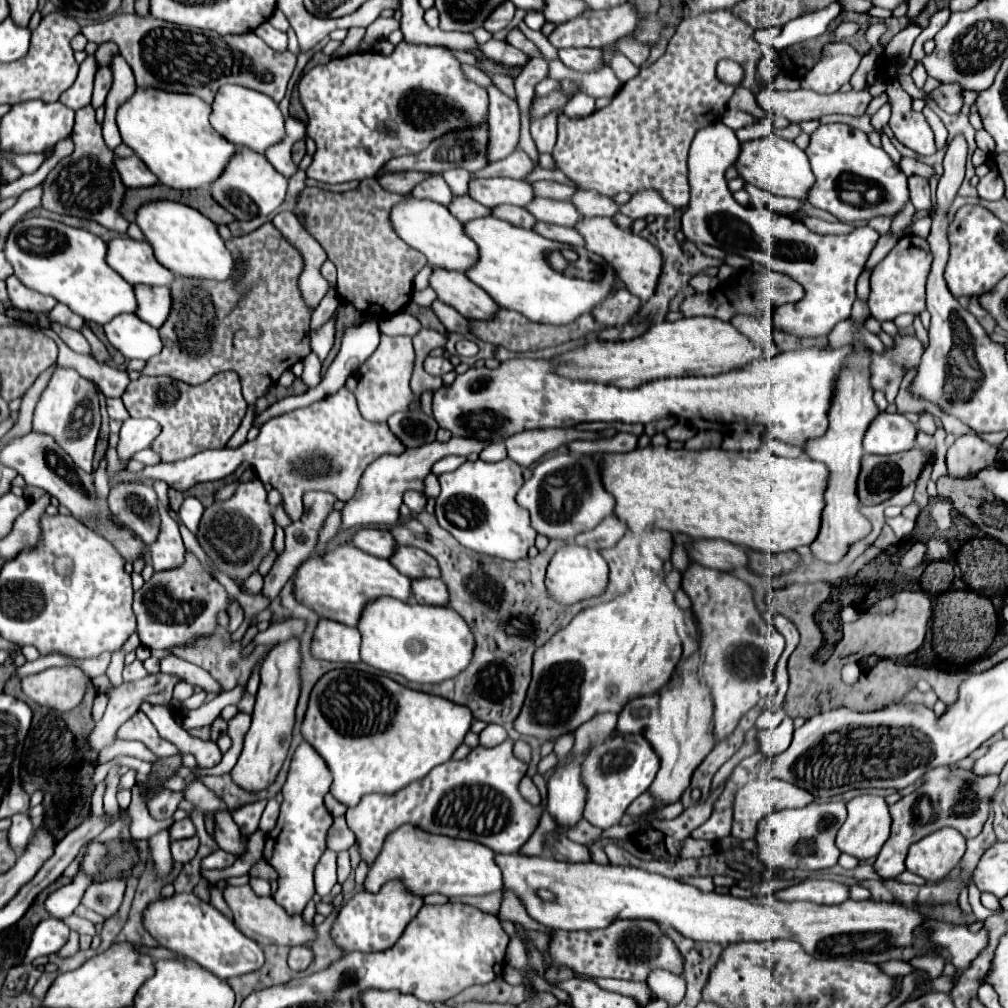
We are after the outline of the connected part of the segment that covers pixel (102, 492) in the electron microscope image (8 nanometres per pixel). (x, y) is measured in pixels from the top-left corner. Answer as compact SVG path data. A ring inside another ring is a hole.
M106 460L100 462L100 468L94 472L94 484L96 484L96 494L100 498L108 496L108 480L106 480Z

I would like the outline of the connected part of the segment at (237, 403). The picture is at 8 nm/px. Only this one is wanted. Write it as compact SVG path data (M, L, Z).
M236 372L216 374L206 384L198 386L188 386L184 382L170 380L168 376L140 376L138 380L130 382L122 402L130 416L148 416L160 422L162 432L152 442L152 450L160 454L162 462L174 462L206 448L226 446L248 408L240 392L240 380Z

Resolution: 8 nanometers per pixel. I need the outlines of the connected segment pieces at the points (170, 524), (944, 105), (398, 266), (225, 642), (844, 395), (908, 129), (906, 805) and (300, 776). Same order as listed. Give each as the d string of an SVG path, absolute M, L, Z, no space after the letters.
M158 502L160 512L160 532L154 544L150 544L150 558L154 570L166 570L176 568L182 562L184 556L184 544L178 530L178 524L170 518L168 508Z
M942 84L932 92L932 98L944 112L960 112L962 108L962 88L954 88L954 84Z
M370 178L370 180L362 180L356 190L350 190L344 194L336 194L336 192L322 190L322 188L304 188L304 192L300 194L300 198L296 202L296 210L304 212L306 230L322 244L322 248L328 254L328 260L334 262L334 266L338 270L338 282L336 282L338 298L342 302L352 304L362 314L372 316L372 306L386 308L388 316L398 314L412 296L414 274L426 264L426 258L422 256L422 252L408 246L396 234L394 226L390 224L390 210L404 200L406 200L406 196L388 192L378 184L376 178Z
M217 625L210 638L200 638L190 646L172 648L169 651L188 662L192 662L192 664L196 664L196 666L200 666L200 668L204 668L204 670L208 670L224 686L224 690L230 690L238 684L246 684L248 676L252 672L252 664L250 664L252 652L248 656L244 656L240 642L232 642L230 637L231 634L228 630Z
M858 346L858 352L850 356L850 360L846 362L846 368L840 372L836 380L836 392L834 392L834 400L828 412L828 420L830 420L828 432L822 438L812 440L810 446L806 446L808 458L824 462L830 468L830 484L826 490L826 508L822 512L820 536L810 546L812 554L818 560L828 562L828 564L840 562L848 554L850 546L866 538L872 530L870 520L860 512L860 498L856 490L858 474L860 474L860 460L864 456L862 438L870 422L880 414L880 410L876 408L872 400L874 392L868 384L866 368L868 368L868 352Z
M898 78L886 80L886 92L892 104L892 116L888 126L892 128L894 136L916 154L932 156L936 152L934 134L930 132L930 126L926 124L924 116L912 110L912 98L904 92Z
M936 768L926 772L924 784L914 790L912 794L904 796L900 802L890 806L892 814L892 834L886 840L884 848L880 850L874 868L876 872L888 880L900 876L904 868L904 860L908 854L908 848L922 840L924 836L944 828L952 826L956 828L964 838L974 838L982 832L982 826L990 814L990 798L994 796L994 790L998 788L998 776L984 776L978 778L972 774L972 770L950 770L950 768Z
M302 742L290 764L288 780L282 788L284 800L280 804L280 816L276 826L266 834L264 860L270 862L278 872L278 892L274 900L292 914L302 914L306 904L316 894L314 890L314 868L326 850L326 834L334 822L332 814L324 806L324 796L332 786L330 770L326 762L314 752L308 742Z

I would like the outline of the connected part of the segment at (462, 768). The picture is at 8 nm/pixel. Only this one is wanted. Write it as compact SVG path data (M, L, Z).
M512 740L494 748L476 746L464 760L448 760L434 768L422 784L410 784L398 796L364 796L358 808L346 812L348 828L356 834L360 858L370 868L378 858L384 840L400 824L412 824L428 834L474 840L498 854L518 852L538 828L542 806L530 804L518 790L526 764L512 752Z

